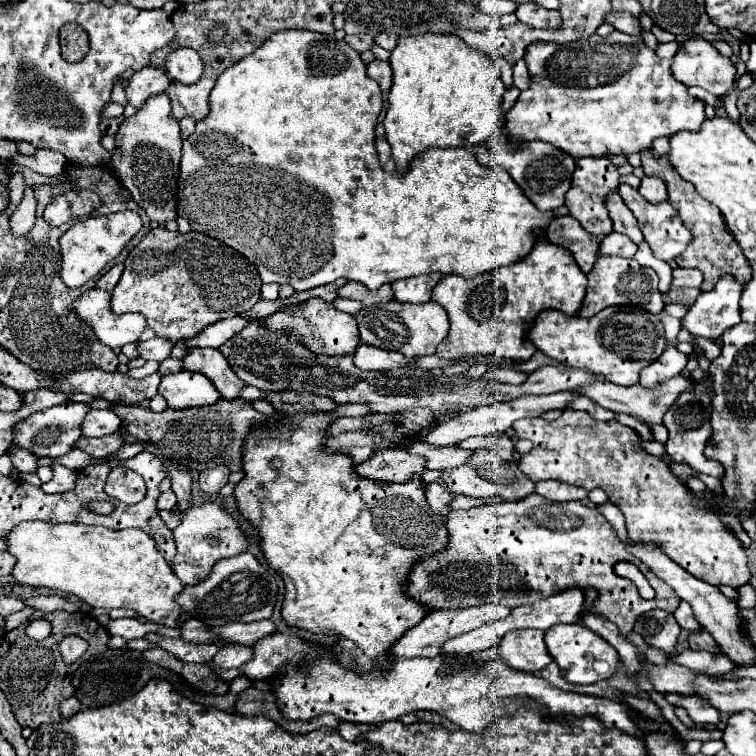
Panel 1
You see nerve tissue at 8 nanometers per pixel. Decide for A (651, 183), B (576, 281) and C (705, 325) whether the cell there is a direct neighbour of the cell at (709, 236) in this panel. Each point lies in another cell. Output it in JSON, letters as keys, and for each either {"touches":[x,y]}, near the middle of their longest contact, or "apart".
{"A":{"touches":[663,182]},"B":"apart","C":{"touches":[722,278]}}

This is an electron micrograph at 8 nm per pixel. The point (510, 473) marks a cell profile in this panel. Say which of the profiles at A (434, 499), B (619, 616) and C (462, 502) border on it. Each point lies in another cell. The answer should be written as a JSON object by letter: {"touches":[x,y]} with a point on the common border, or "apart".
{"A":{"touches":[449,491]},"B":{"touches":[520,498]},"C":{"touches":[480,498]}}

